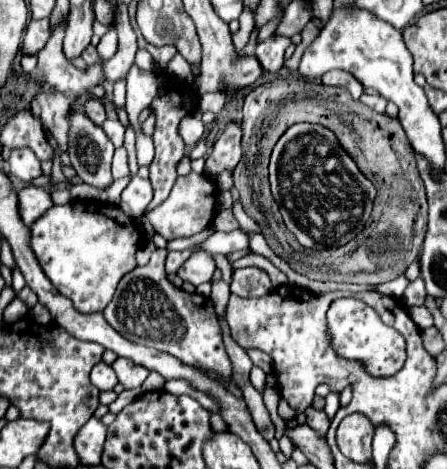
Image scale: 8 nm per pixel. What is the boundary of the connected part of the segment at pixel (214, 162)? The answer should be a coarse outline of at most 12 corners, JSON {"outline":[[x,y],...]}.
{"outline":[[231,121],[214,143],[206,169],[214,175],[242,157],[240,125]]}

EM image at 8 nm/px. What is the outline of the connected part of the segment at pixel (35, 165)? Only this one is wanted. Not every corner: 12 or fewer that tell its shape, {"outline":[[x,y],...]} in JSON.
{"outline":[[28,147],[12,149],[10,173],[30,183],[42,175],[40,161]]}

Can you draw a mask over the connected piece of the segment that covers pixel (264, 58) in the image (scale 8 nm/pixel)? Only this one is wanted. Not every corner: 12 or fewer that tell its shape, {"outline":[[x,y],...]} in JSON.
{"outline":[[270,35],[256,47],[266,73],[284,65],[288,37]]}

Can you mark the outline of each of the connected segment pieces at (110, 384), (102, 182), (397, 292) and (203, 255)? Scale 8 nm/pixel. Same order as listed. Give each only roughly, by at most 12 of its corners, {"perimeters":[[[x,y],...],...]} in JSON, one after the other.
{"perimeters":[[[104,361],[92,369],[92,385],[112,391],[118,383],[114,369]],[[76,107],[68,121],[68,157],[98,189],[112,183],[114,145],[102,125]],[[406,275],[372,289],[394,299],[404,295],[408,283]],[[196,251],[180,267],[178,277],[200,285],[212,279],[214,259]]]}

